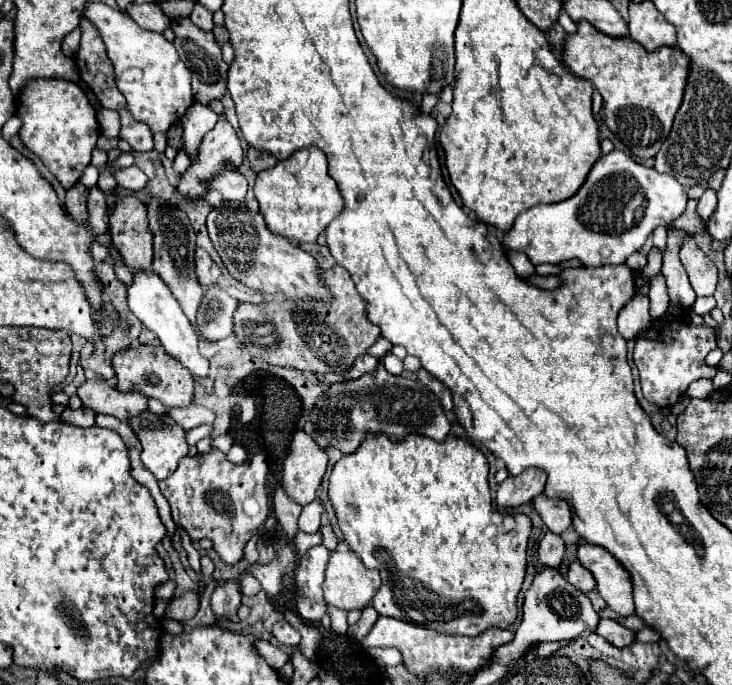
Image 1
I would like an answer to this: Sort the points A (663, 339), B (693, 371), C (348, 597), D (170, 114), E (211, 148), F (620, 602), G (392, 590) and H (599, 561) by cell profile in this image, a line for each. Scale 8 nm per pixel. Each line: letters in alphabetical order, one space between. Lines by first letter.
A B
C
D
E
F H
G

